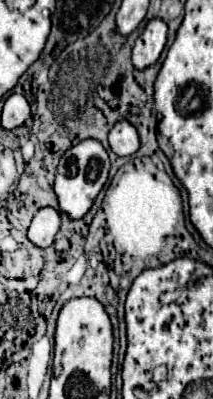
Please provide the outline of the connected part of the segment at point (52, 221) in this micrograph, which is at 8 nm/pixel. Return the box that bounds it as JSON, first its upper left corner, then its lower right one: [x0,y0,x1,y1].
[28,207,60,249]

